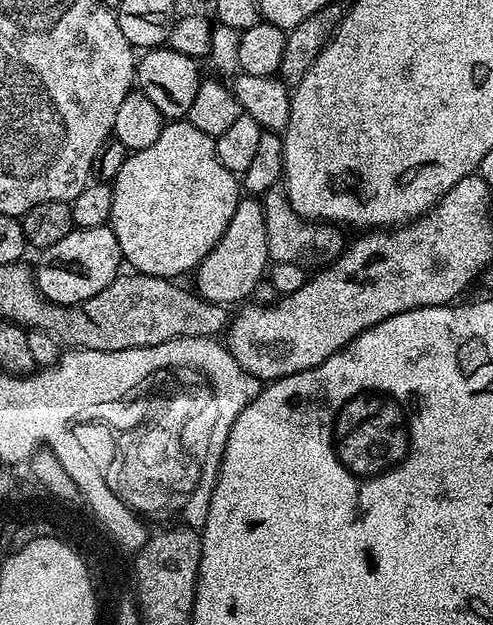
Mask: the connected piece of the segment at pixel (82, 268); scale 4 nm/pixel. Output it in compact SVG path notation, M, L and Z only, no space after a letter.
M111 225L98 228L73 228L64 239L58 240L58 244L50 244L50 248L46 248L37 258L40 259L34 262L36 286L47 302L59 306L76 306L82 300L90 300L98 296L98 292L102 292L102 288L109 286L122 270L120 245Z

